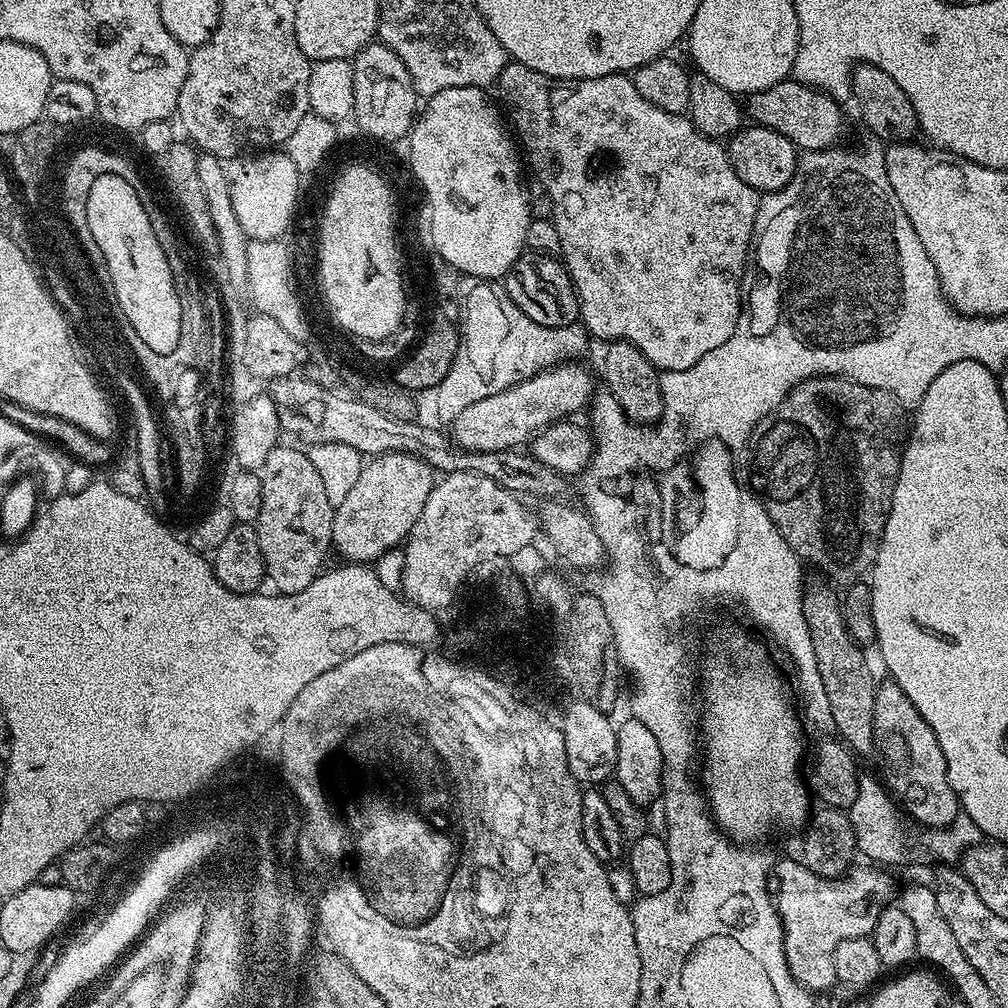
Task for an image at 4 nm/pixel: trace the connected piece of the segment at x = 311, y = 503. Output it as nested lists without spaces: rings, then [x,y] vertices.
[[[278,446],[266,458],[266,462],[258,470],[262,482],[262,510],[255,522],[258,534],[258,546],[262,550],[264,570],[269,581],[275,583],[273,588],[279,595],[301,593],[310,586],[310,582],[318,579],[325,571],[324,559],[333,551],[331,540],[331,524],[334,505],[326,496],[326,489],[322,486],[321,475],[314,468],[312,456],[299,452],[296,448]]]

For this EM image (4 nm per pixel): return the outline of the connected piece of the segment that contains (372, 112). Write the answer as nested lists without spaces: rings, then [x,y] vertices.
[[[373,42],[352,60],[354,70],[354,121],[360,132],[367,129],[377,136],[385,136],[390,142],[403,141],[412,131],[418,115],[418,97],[414,82],[410,82],[410,70],[402,66],[402,58],[385,44]]]

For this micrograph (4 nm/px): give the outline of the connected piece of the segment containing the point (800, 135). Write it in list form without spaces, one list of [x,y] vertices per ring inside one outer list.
[[[787,78],[770,86],[769,89],[749,95],[746,100],[746,116],[753,125],[769,128],[790,138],[790,142],[795,144],[797,149],[804,152],[817,152],[841,143],[840,135],[844,132],[844,112],[840,109],[840,102],[835,96],[827,96],[825,92],[820,92],[817,88],[811,88],[794,79]]]

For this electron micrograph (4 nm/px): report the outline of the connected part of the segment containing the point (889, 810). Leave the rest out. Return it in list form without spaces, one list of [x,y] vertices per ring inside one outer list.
[[[866,774],[859,777],[857,798],[846,813],[853,824],[857,853],[861,857],[869,856],[872,859],[869,861],[880,866],[908,864],[911,860],[921,860],[924,864],[933,863],[932,865],[943,861],[945,865],[955,865],[965,852],[981,843],[982,840],[978,826],[974,826],[974,818],[970,818],[962,810],[956,815],[954,822],[950,822],[945,828],[927,829],[921,840],[911,836],[907,826],[904,825],[905,813],[898,807],[892,792],[884,784],[880,785],[874,777],[866,776]]]

